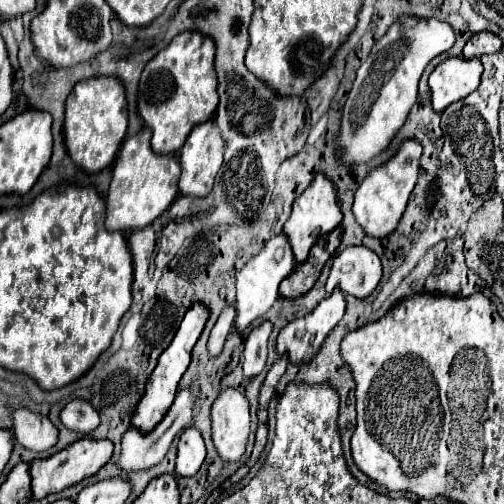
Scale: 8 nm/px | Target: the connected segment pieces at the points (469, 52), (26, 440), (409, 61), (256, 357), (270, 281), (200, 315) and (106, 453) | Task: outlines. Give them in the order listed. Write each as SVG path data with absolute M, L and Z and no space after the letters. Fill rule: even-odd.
M477 33L473 35L465 49L463 49L463 57L465 59L475 59L475 57L483 57L487 53L497 53L501 49L501 39L493 33Z
M19 407L13 413L13 435L17 443L29 451L47 451L57 443L59 429L49 417Z
M399 17L399 21L389 27L359 67L357 79L353 81L353 89L343 107L341 133L337 139L345 155L343 163L365 163L389 145L417 99L417 83L427 63L433 57L447 53L453 43L453 27L439 19L417 19L409 27L409 23L403 23L403 17Z
M263 321L259 327L255 327L247 341L245 341L245 361L243 361L243 373L247 379L259 375L267 363L267 339L273 331L271 321Z
M281 233L273 239L269 239L263 249L251 257L241 271L237 271L237 301L235 301L235 309L237 309L237 317L235 317L235 325L239 331L243 331L249 323L253 323L255 319L263 317L271 305L277 301L279 297L279 285L285 277L289 277L289 273L295 269L295 257L291 251L291 245L287 241L287 235Z
M193 305L193 307L187 311L185 319L181 321L181 325L179 325L179 329L177 329L175 339L173 339L171 345L161 353L159 363L157 363L155 371L151 373L151 379L149 379L147 389L145 389L145 395L141 397L141 401L139 401L139 405L137 405L137 411L135 411L135 415L133 415L133 421L131 421L133 427L137 427L137 429L141 429L141 431L153 429L153 427L159 423L159 419L163 417L163 413L169 409L169 405L171 405L173 399L175 399L177 383L179 383L181 375L185 373L185 369L187 369L189 361L191 361L191 349L193 349L193 345L197 343L205 321L207 321L207 309L205 309L203 305Z
M79 439L75 443L71 443L69 447L65 447L63 451L47 457L47 459L37 459L31 463L31 491L33 491L33 499L41 499L49 493L57 493L63 491L75 483L79 483L81 479L95 475L109 459L113 453L113 443L109 439Z

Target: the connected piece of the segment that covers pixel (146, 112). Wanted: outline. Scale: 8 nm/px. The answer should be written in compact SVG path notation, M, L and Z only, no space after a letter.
M185 31L145 65L139 81L139 115L153 131L153 153L165 155L181 149L191 127L213 117L219 103L213 59L215 41L203 33Z

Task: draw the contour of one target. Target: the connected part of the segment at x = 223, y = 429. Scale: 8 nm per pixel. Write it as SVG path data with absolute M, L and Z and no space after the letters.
M225 389L211 407L211 437L225 463L237 463L247 449L249 401L237 389Z

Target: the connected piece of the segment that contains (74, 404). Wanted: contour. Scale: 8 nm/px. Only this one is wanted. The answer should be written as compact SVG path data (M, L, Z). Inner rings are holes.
M73 399L61 411L61 423L71 431L91 433L93 429L99 427L99 413L89 401Z

